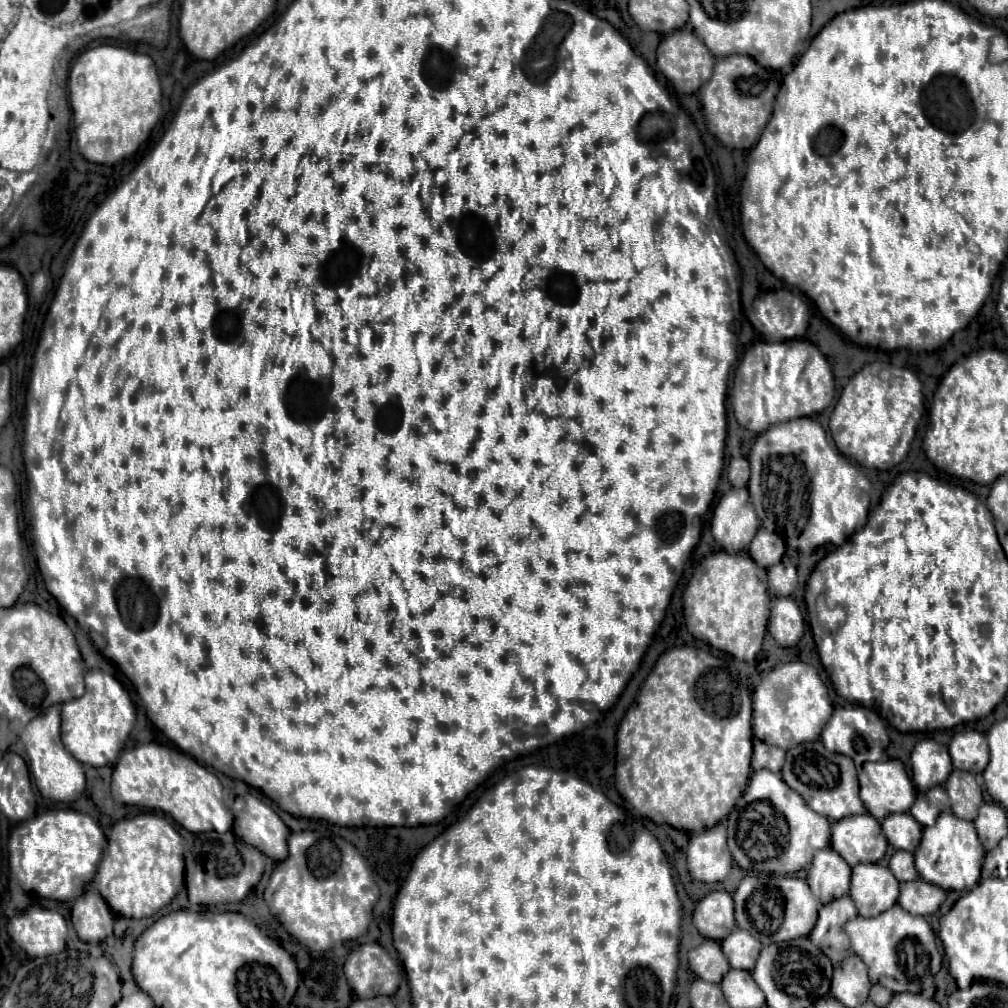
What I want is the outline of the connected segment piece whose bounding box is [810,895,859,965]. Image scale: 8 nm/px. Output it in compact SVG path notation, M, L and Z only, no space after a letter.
M846 895L822 905L818 921L810 933L810 939L816 947L820 947L824 951L824 955L832 961L832 965L842 963L842 959L850 947L848 935L844 933L844 923L858 915L852 899Z

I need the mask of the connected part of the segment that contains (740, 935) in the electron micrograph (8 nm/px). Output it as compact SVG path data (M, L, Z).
M744 929L732 931L732 935L728 935L722 941L722 951L734 969L752 971L758 955L760 955L760 949L762 949L762 943Z

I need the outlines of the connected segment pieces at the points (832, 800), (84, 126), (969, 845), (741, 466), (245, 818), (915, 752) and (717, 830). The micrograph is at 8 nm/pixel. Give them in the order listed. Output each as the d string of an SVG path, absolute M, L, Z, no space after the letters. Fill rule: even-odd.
M820 741L802 743L800 747L792 747L792 751L786 751L782 779L806 801L812 811L826 815L832 821L844 819L848 815L860 815L866 811L858 795L858 777L854 761L846 755L826 751Z
M98 45L84 51L70 71L70 105L74 111L74 129L78 149L84 159L92 163L116 163L136 153L142 141L150 137L162 111L162 89L154 61L144 53L132 53L130 49L116 45Z
M942 813L932 827L924 827L920 847L914 851L914 863L920 877L928 883L936 883L942 889L964 891L972 889L980 879L980 867L986 851L978 841L972 821L958 819L952 813Z
M744 457L732 459L728 465L728 481L734 487L746 487L748 485L748 475L750 475L750 467L748 461Z
M242 795L234 801L232 813L236 837L256 847L274 861L288 857L286 837L290 831L264 801L254 795Z
M922 739L912 749L912 779L920 791L926 791L934 785L944 785L952 773L952 761L946 745L936 743L934 739Z
M718 823L712 829L690 835L686 863L692 879L696 881L724 881L732 869L732 855L726 845L726 827Z

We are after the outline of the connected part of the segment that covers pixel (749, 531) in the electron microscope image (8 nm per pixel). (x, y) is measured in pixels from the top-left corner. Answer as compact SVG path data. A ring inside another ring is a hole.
M730 489L718 501L712 517L712 535L728 553L742 553L758 531L758 519L746 489Z

